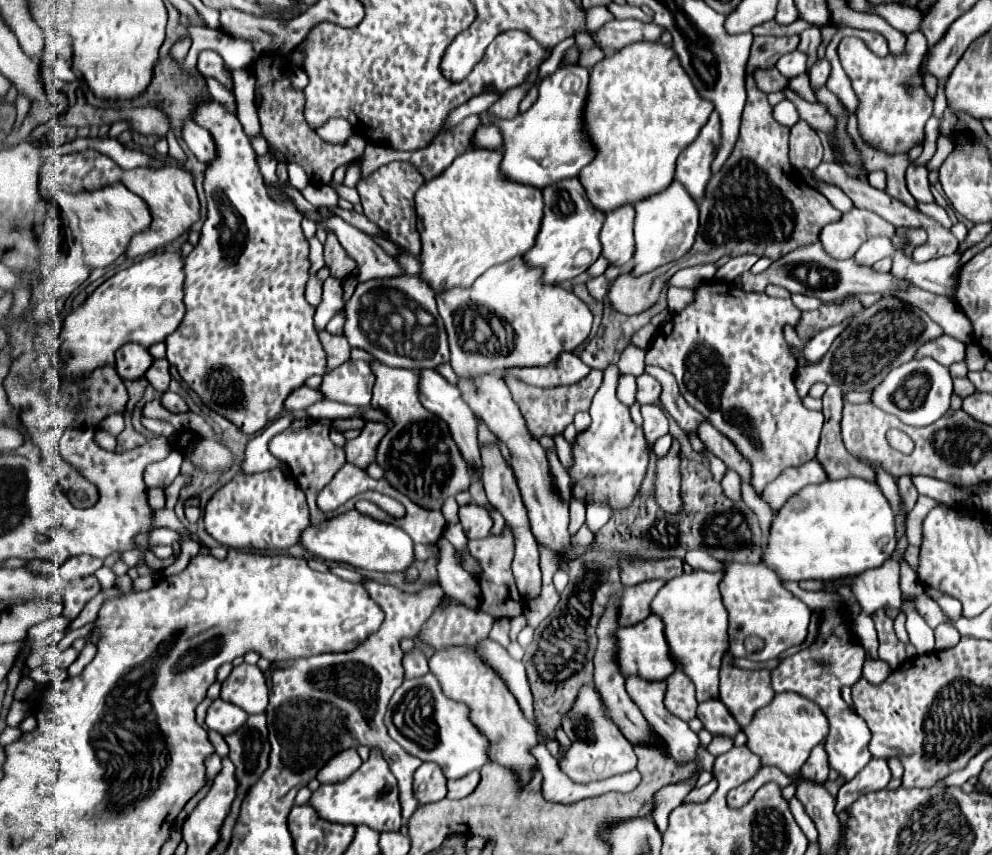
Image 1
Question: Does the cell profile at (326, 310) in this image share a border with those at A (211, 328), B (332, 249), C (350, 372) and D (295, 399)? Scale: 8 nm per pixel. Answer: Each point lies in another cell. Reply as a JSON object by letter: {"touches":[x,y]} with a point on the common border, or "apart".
{"A":{"touches":[313,322]},"B":{"touches":[336,277]},"C":"apart","D":"apart"}

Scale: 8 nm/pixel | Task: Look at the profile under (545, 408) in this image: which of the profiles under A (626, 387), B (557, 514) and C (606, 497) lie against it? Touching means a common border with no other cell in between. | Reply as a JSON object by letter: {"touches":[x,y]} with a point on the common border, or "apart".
{"A":"apart","B":{"touches":[519,410]},"C":{"touches":[596,390]}}

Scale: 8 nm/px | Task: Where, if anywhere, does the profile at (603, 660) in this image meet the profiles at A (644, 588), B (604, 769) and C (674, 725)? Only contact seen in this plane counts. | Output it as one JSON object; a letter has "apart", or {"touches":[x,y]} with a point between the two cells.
{"A":{"touches":[616,612]},"B":{"touches":[610,717]},"C":{"touches":[638,708]}}

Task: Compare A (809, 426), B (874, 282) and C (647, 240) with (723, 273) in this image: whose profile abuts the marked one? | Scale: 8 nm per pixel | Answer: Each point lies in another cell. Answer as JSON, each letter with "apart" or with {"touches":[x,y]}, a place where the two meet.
{"A":{"touches":[723,281]},"B":{"touches":[739,275]},"C":"apart"}

